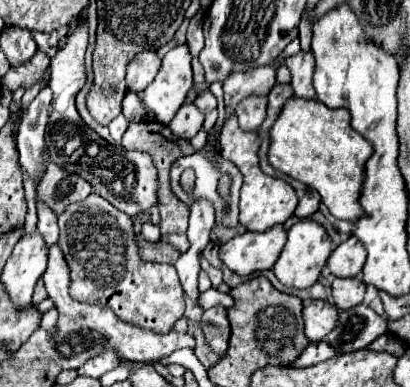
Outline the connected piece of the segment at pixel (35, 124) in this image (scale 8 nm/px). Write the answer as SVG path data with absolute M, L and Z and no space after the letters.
M42 88L40 94L32 100L30 108L26 110L20 130L18 130L18 152L20 162L30 172L32 180L38 180L40 172L44 170L42 152L44 152L44 132L48 124L48 110L52 102L50 88Z

